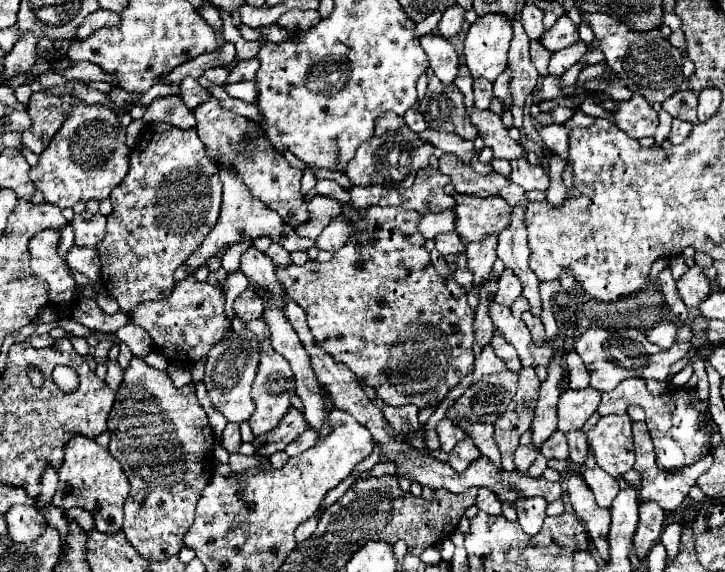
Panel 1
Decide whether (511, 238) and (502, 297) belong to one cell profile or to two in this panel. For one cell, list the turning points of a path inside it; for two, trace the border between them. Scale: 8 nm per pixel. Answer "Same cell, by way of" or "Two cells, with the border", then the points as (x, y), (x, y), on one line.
Two cells, with the border (507, 268), (512, 269), (515, 272), (515, 275), (519, 276), (522, 285), (522, 294)

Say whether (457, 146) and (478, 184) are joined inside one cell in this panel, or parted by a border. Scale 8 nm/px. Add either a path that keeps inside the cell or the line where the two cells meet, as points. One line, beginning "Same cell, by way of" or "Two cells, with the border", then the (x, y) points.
Two cells, with the border (444, 154), (456, 155), (465, 163), (470, 163), (475, 168), (475, 171), (478, 171), (483, 175), (488, 175), (489, 173), (494, 172)

